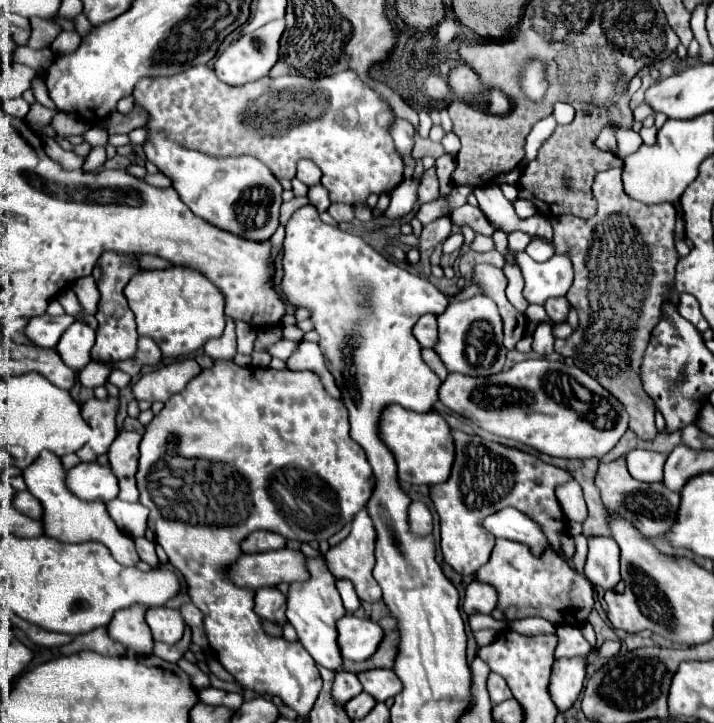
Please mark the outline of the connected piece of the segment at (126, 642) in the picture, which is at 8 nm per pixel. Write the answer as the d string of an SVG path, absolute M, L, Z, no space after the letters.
M130 607L128 611L118 611L108 623L108 635L122 643L128 651L136 655L152 655L154 639L144 621L146 607Z

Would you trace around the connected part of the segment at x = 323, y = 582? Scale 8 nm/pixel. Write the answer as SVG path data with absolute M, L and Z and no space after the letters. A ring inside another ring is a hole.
M322 555L306 557L306 569L310 573L306 581L290 583L290 591L286 595L286 617L298 633L298 641L312 655L312 659L318 665L336 671L336 667L342 663L340 651L336 647L336 619L344 617L346 609L336 589L336 577L330 573L326 559Z

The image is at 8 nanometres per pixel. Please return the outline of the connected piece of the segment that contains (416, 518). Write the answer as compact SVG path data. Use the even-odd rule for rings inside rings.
M412 503L408 507L408 525L414 535L426 537L432 533L432 515L424 503Z

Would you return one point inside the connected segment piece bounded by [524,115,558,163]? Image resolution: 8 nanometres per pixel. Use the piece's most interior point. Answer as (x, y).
(543, 129)

